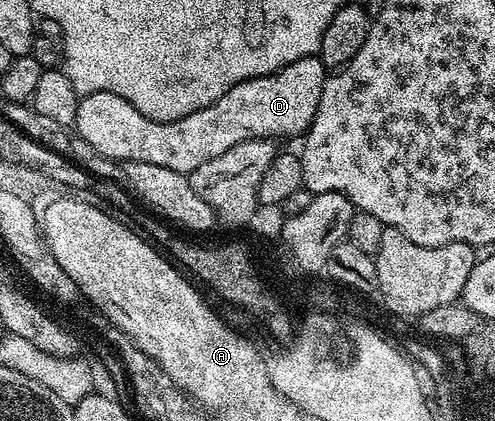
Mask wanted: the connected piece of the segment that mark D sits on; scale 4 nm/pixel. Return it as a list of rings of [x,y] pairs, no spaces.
[[[319,55],[290,62],[281,72],[250,78],[235,84],[218,102],[186,118],[158,122],[128,107],[126,98],[113,92],[89,92],[81,99],[74,125],[78,136],[107,159],[119,162],[153,163],[169,170],[190,174],[202,162],[226,154],[243,140],[272,140],[276,136],[296,136],[307,132],[322,98],[326,79]]]

